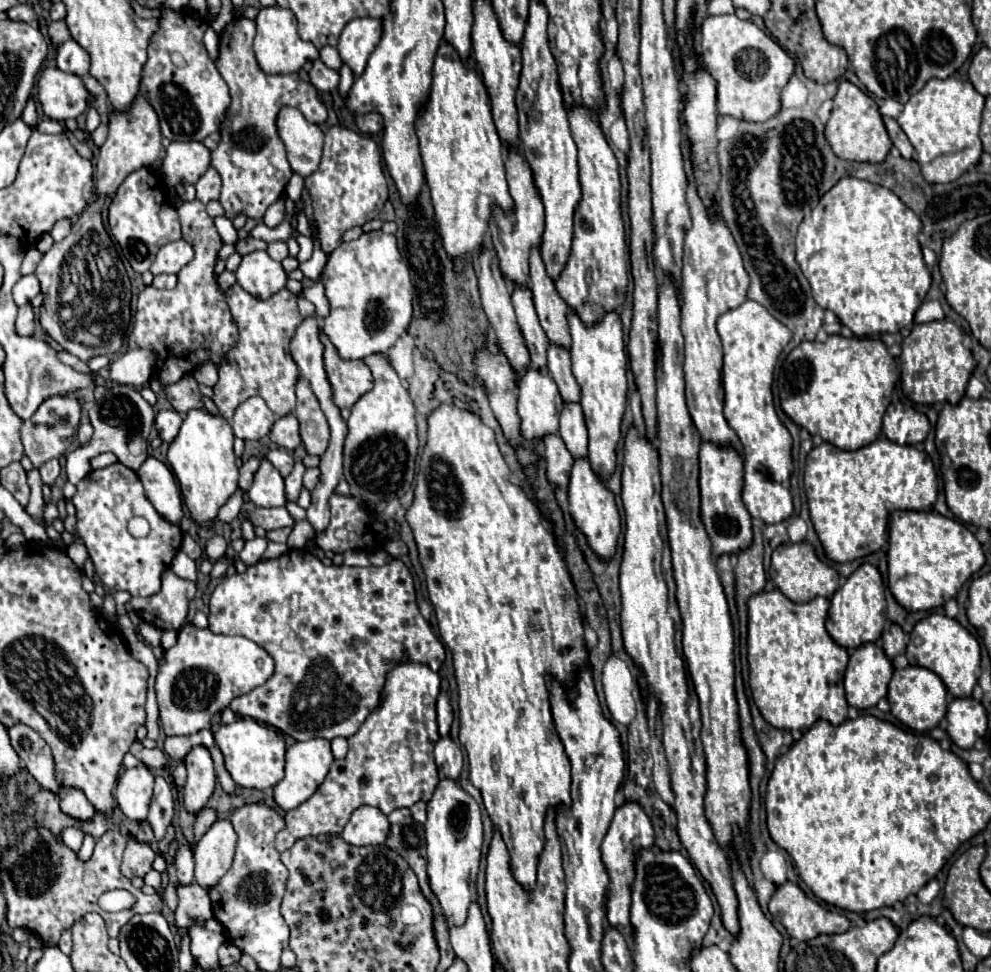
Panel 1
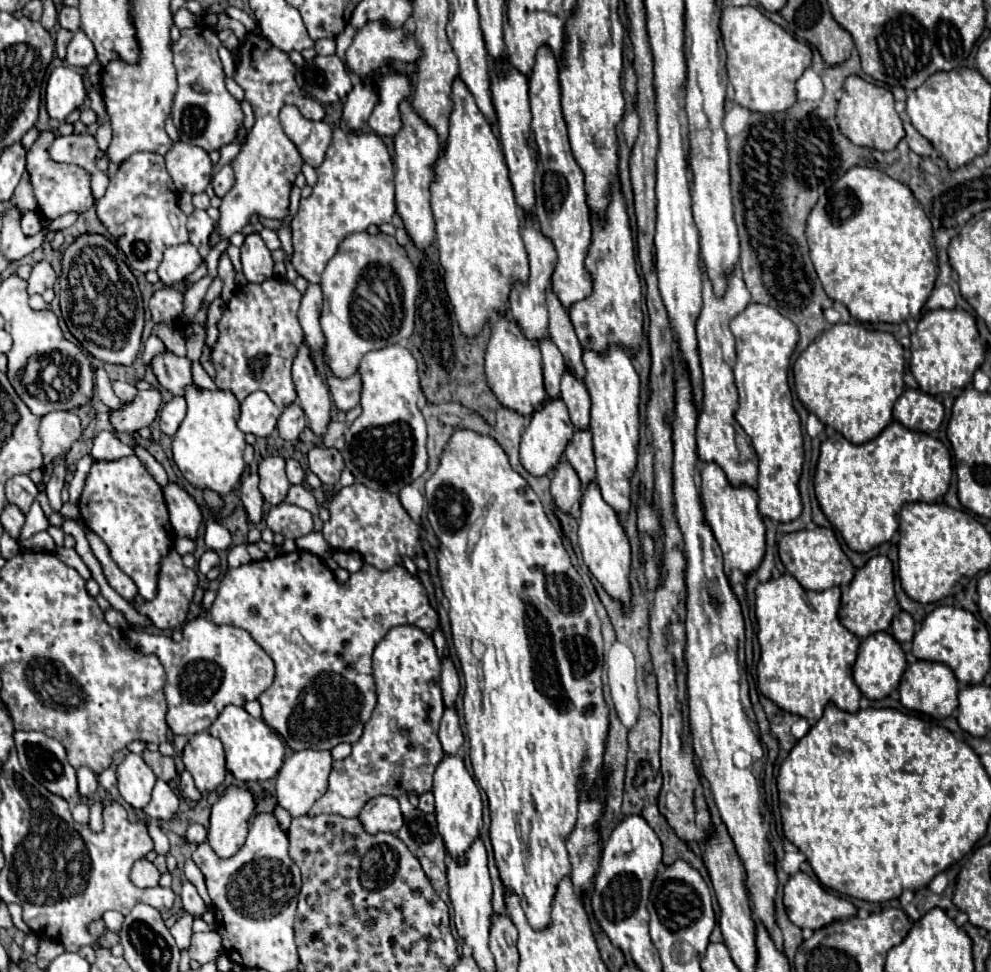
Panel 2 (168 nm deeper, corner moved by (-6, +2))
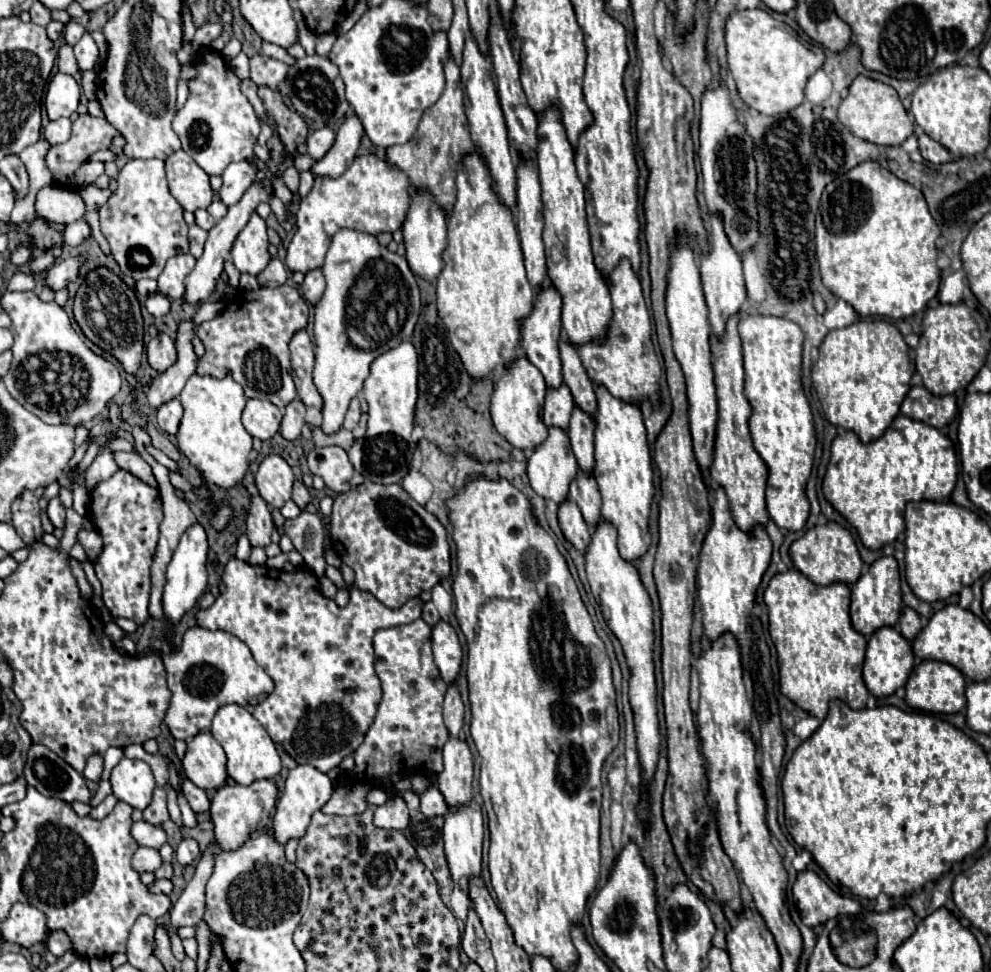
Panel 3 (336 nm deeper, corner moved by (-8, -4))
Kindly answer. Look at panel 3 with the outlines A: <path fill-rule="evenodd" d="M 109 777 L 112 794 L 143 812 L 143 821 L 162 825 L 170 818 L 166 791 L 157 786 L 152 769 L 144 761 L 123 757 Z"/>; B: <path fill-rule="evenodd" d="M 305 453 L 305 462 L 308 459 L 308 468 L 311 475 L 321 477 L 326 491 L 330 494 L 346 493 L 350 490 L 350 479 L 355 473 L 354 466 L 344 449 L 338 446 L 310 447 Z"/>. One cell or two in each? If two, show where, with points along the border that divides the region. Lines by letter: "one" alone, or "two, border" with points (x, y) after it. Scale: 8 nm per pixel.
A: two, border (157, 786), (152, 791), (151, 800), (143, 809), (143, 812)
B: one

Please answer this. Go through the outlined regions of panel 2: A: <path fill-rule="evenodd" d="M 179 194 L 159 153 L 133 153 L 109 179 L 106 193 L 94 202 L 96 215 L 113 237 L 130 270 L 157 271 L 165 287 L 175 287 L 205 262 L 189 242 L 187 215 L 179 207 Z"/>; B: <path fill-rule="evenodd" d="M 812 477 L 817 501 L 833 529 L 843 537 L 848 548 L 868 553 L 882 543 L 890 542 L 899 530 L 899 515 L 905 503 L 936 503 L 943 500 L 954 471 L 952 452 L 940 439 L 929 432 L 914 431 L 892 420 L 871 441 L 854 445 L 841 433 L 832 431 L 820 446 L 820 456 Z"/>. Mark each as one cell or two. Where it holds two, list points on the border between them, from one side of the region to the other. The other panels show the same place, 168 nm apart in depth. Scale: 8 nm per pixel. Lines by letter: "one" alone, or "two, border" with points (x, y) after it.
A: two, border (189, 242), (170, 246), (162, 254), (157, 270)
B: one

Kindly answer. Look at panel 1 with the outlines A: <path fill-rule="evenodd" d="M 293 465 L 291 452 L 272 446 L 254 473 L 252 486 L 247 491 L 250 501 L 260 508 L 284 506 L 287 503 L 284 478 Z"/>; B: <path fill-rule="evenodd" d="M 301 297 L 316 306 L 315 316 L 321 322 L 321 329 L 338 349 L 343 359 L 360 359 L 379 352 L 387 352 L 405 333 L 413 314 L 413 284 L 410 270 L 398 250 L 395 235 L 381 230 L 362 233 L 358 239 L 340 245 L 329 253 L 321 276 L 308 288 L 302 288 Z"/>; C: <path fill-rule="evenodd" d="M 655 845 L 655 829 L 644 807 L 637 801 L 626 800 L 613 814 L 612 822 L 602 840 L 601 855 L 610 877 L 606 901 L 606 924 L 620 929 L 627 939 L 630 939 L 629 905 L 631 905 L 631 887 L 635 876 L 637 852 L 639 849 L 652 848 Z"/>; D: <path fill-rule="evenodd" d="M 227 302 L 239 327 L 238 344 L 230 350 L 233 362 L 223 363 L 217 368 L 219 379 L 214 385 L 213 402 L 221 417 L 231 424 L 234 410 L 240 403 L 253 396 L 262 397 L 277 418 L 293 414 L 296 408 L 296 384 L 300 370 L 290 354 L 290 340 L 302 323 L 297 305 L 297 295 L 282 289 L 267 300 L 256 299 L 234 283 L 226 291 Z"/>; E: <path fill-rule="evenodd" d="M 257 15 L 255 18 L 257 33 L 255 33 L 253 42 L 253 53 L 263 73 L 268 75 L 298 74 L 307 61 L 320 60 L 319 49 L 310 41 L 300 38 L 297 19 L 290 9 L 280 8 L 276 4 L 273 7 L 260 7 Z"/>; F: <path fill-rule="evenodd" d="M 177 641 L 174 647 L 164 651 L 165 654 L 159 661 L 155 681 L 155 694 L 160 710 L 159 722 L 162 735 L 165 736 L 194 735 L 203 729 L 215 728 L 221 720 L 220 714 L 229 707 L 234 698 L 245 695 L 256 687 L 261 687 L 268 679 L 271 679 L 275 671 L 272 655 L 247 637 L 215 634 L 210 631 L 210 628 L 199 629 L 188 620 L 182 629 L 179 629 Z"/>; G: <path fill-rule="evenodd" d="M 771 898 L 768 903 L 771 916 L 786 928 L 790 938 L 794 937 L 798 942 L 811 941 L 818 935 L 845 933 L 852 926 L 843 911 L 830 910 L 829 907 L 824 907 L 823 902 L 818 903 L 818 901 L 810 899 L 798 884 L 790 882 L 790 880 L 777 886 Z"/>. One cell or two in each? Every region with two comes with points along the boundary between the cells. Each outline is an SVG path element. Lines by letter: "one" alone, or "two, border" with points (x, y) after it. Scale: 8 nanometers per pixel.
A: two, border (265, 457), (275, 468), (283, 478)
B: two, border (321, 275), (325, 296), (329, 302), (329, 313), (320, 321)
C: one
D: one
E: one
F: one
G: one

